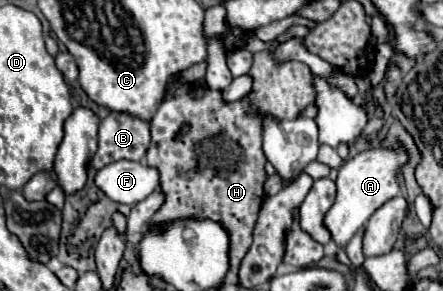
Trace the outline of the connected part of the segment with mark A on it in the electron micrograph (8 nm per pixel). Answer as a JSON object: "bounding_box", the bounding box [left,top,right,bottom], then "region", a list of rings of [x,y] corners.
{"bounding_box":[324,149,408,247],"region":[[[368,149],[358,153],[354,159],[346,161],[338,169],[336,179],[336,199],[334,205],[324,215],[324,227],[330,231],[332,241],[338,247],[346,247],[346,243],[364,227],[364,223],[372,217],[372,213],[382,207],[386,201],[400,195],[400,185],[396,181],[396,171],[408,161],[404,151],[396,149]]]}

